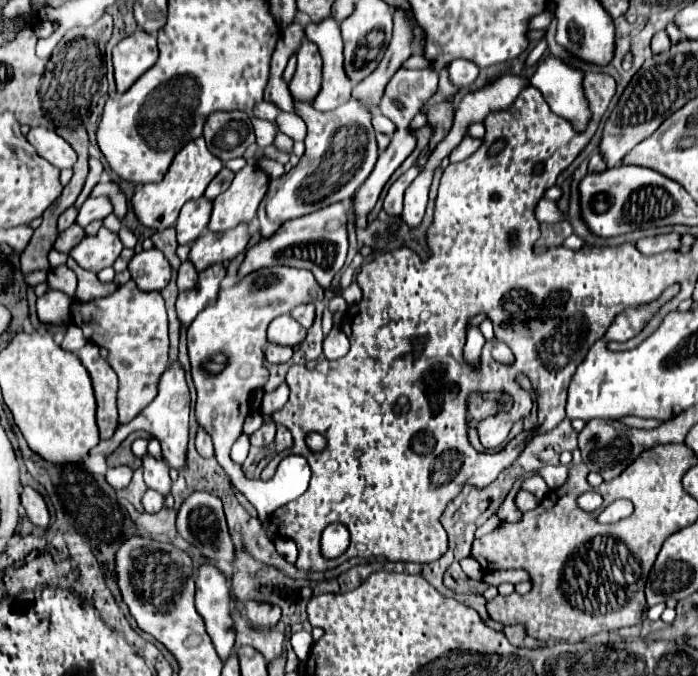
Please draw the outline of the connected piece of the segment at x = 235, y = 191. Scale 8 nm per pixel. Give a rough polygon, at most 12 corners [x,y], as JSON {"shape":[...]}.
{"shape":[[255,165],[237,171],[213,201],[211,231],[251,221],[269,177]]}

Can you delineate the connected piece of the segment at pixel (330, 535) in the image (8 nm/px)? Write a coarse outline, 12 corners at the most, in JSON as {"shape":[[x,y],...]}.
{"shape":[[331,523],[321,535],[321,555],[341,557],[349,547],[347,527]]}

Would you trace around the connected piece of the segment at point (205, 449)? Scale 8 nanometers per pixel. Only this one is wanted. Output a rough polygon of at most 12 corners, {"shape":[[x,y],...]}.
{"shape":[[203,427],[197,431],[195,447],[201,457],[213,457],[213,443]]}

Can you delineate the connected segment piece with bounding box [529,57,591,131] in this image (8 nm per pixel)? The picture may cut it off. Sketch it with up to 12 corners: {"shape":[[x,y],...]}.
{"shape":[[545,57],[529,83],[583,131],[591,113],[581,71]]}

